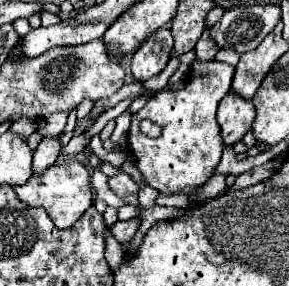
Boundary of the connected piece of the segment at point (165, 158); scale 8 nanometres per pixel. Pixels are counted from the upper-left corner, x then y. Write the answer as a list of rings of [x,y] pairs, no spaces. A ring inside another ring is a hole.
[[[195,58],[189,66],[189,74],[181,90],[161,90],[159,94],[149,98],[149,102],[137,114],[133,114],[129,148],[133,152],[137,168],[143,172],[149,186],[157,188],[163,194],[191,194],[212,176],[223,152],[215,112],[221,98],[229,92],[233,72],[235,68],[225,62]],[[145,118],[163,128],[163,134],[159,138],[147,138],[145,134],[141,134],[139,122]]]

